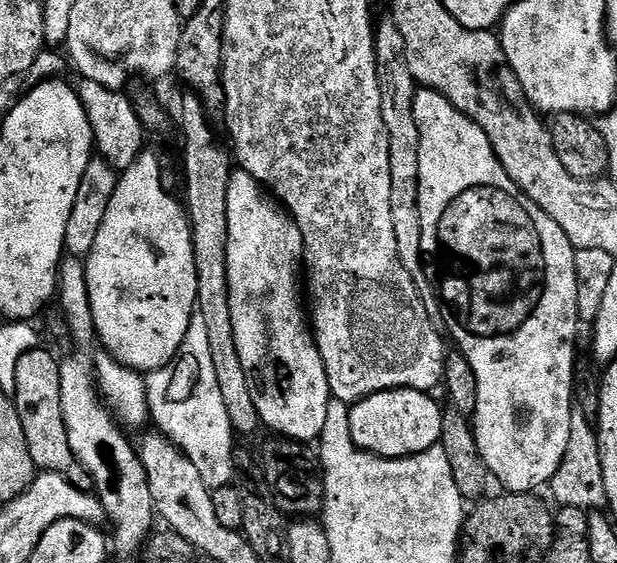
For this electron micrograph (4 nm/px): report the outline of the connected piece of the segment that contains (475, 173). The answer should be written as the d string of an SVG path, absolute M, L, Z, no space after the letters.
M422 88L415 91L414 94L414 113L416 114L416 130L420 130L420 162L419 162L419 212L422 215L422 250L424 253L425 263L431 269L438 268L438 273L433 273L432 280L437 287L438 299L441 301L442 320L444 321L445 331L450 331L449 339L455 340L457 351L461 352L467 362L471 364L472 370L476 376L476 390L478 397L476 398L476 410L472 414L472 427L474 429L474 437L476 438L476 446L480 446L480 458L484 458L484 462L488 466L491 477L495 481L498 480L503 484L507 493L528 492L537 493L537 488L545 489L551 478L556 474L556 470L560 470L560 462L564 462L564 450L568 450L568 438L572 435L572 410L576 406L574 403L574 363L576 354L574 354L574 343L578 340L578 327L580 321L578 318L578 307L576 306L576 262L574 261L575 248L570 244L570 239L564 234L564 230L560 230L560 226L556 226L556 222L552 222L552 218L548 218L548 214L544 214L544 210L540 210L540 206L536 206L536 202L532 202L532 198L528 198L516 186L516 182L512 182L512 178L508 178L508 174L504 170L502 163L496 158L492 142L488 138L488 134L484 134L484 130L480 130L480 126L476 126L476 122L472 122L472 118L468 118L460 110L456 110L456 106L452 106L452 102L448 102L448 98L444 98L438 92L433 92L430 88Z

